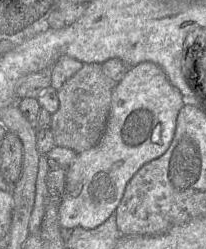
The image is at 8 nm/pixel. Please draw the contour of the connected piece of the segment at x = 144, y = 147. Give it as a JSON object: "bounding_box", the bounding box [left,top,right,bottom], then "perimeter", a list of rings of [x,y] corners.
{"bounding_box":[58,62,185,231],"perimeter":[[[141,62],[128,69],[116,83],[105,132],[100,141],[82,155],[90,157],[87,167],[82,171],[80,187],[74,189],[72,196],[64,193],[58,206],[59,225],[70,231],[81,227],[93,229],[104,223],[116,211],[126,186],[133,176],[147,163],[161,157],[169,148],[176,129],[178,114],[185,105],[181,92],[168,80],[163,69],[152,62]]]}

